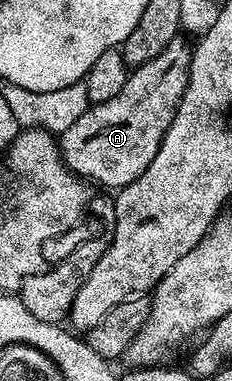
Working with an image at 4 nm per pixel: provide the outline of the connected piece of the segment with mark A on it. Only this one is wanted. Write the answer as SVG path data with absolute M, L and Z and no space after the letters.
M183 35L174 37L155 59L132 68L119 94L100 105L91 105L81 119L58 134L59 154L70 173L92 186L118 191L133 183L153 163L153 155L157 155L157 147L161 147L165 131L173 123L189 79L192 46L189 41L187 45L186 39Z

